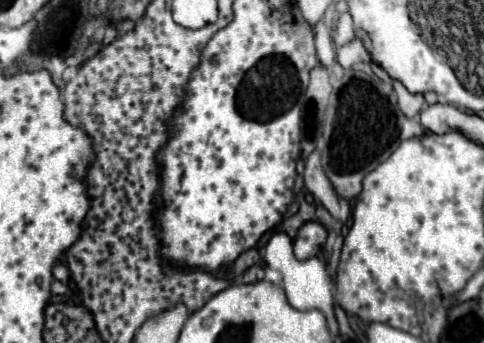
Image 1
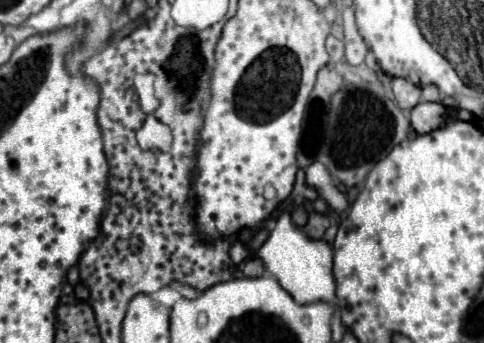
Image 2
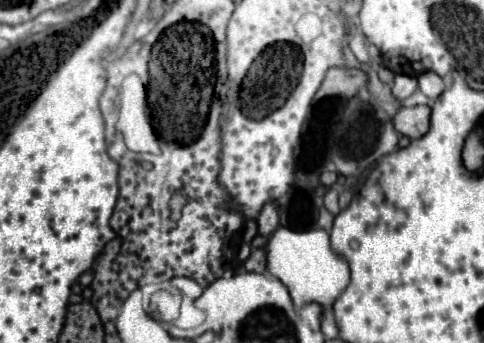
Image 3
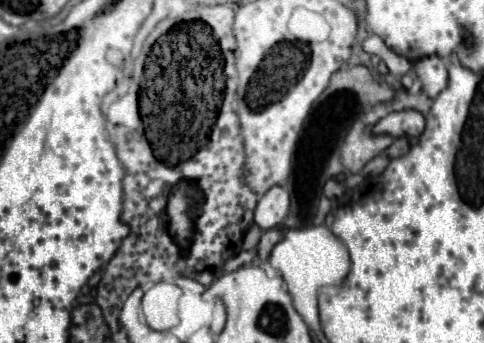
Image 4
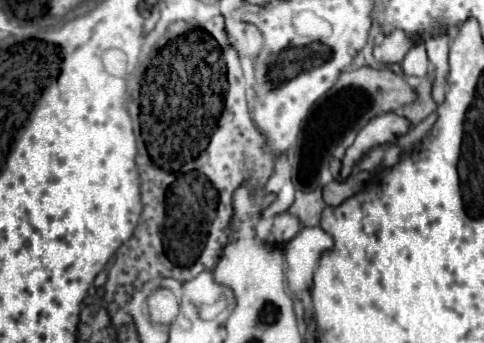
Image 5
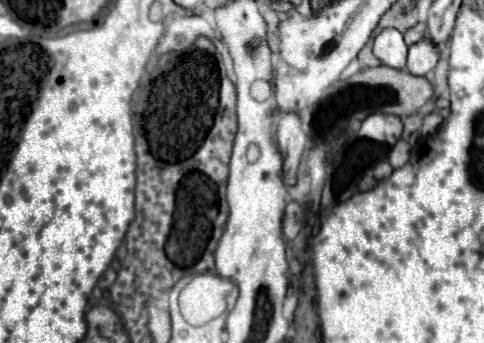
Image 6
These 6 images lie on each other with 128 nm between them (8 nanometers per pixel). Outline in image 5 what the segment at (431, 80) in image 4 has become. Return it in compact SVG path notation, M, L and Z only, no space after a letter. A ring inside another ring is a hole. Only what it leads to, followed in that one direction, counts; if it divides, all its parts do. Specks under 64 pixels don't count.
M436 36L432 40L426 40L426 52L430 58L430 64L434 68L434 86L432 86L432 98L440 104L444 100L444 84L448 74L448 36Z

